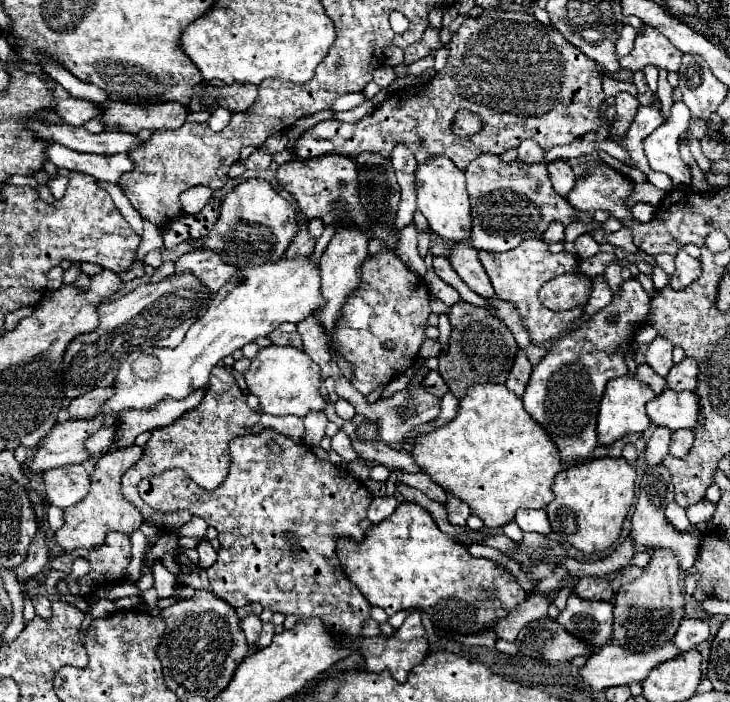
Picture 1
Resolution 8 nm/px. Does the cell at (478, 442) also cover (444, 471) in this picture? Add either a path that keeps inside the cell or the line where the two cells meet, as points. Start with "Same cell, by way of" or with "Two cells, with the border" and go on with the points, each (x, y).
Same cell, by way of (472, 450), (456, 455), (450, 465)

